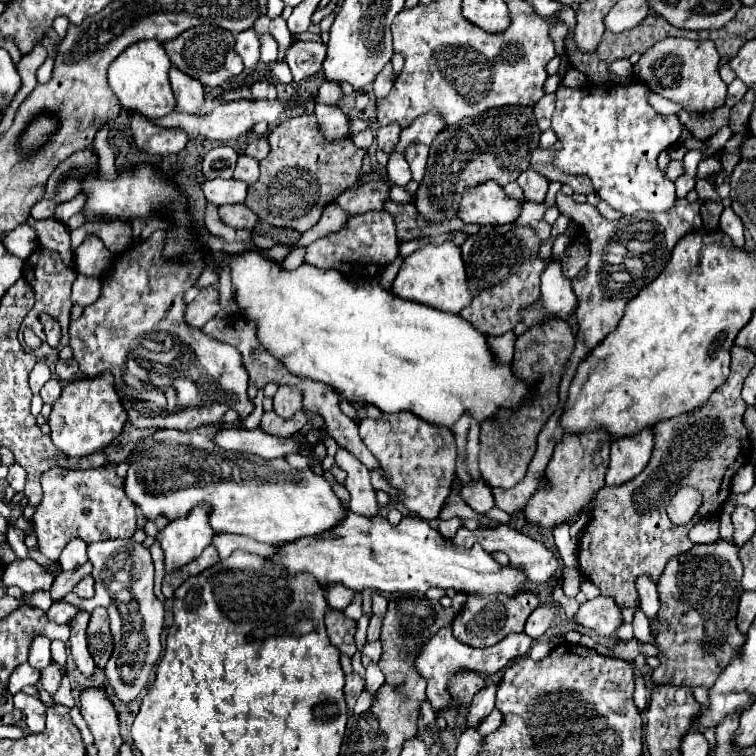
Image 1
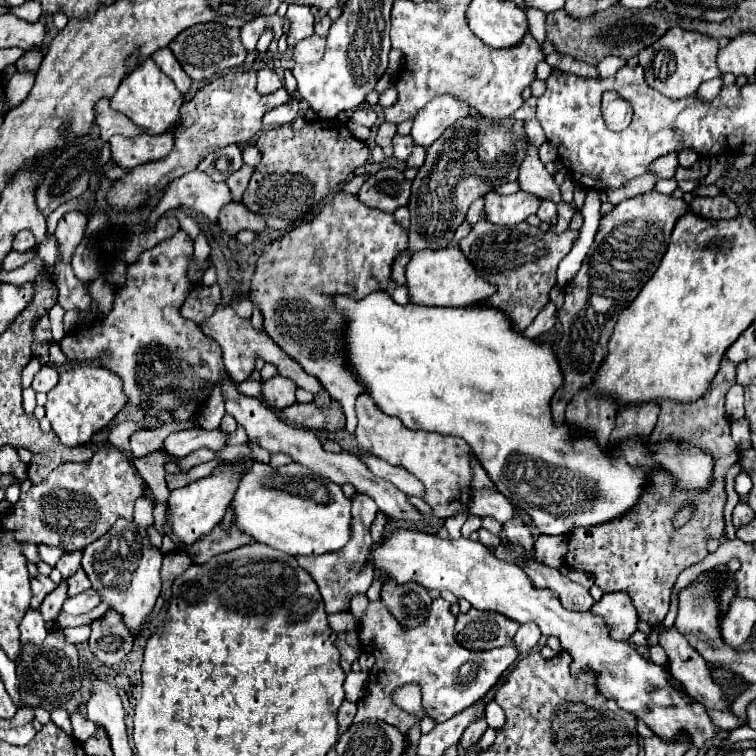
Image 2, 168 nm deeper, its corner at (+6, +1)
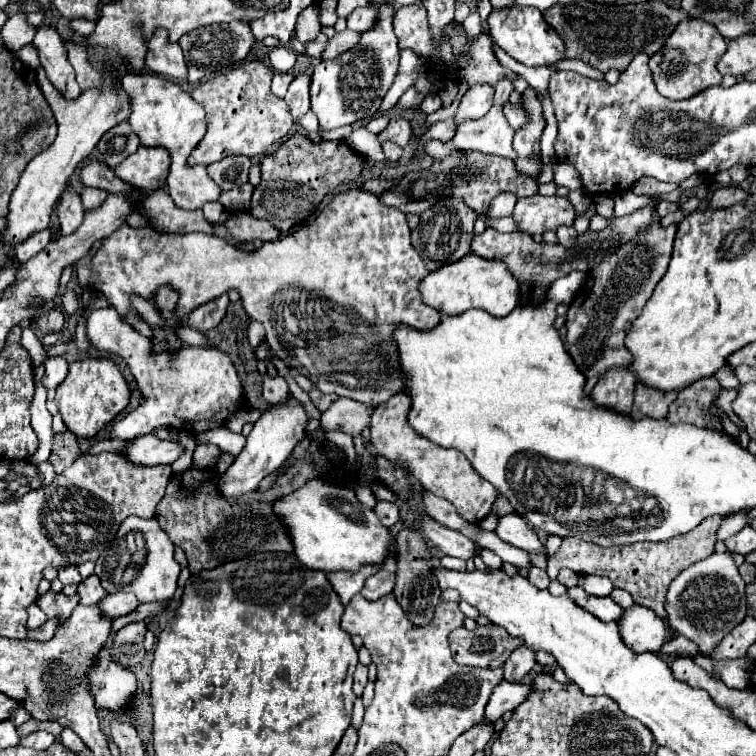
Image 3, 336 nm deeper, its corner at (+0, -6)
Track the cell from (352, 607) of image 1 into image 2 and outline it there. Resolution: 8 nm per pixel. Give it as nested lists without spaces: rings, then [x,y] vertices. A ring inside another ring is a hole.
[[[350,611],[330,614],[328,615],[328,622],[331,629],[337,634],[354,630],[358,625],[357,619]]]

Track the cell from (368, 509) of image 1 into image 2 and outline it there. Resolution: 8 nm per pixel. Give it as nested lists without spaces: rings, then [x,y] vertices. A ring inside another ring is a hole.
[[[356,493],[356,497],[352,497],[352,539],[348,541],[348,545],[338,551],[338,553],[328,553],[328,555],[320,555],[320,557],[296,557],[300,567],[304,567],[312,579],[318,583],[318,589],[324,597],[324,605],[326,605],[326,613],[334,614],[344,611],[344,607],[350,605],[350,599],[354,593],[366,593],[372,579],[374,579],[374,571],[372,571],[372,539],[370,539],[370,523],[376,517],[376,503],[372,503],[372,499],[368,499],[368,495],[360,495]]]

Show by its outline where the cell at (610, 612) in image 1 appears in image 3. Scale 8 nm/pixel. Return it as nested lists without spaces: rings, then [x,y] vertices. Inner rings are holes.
[[[638,604],[624,608],[618,628],[624,644],[634,652],[658,652],[668,640],[664,622],[650,608]]]

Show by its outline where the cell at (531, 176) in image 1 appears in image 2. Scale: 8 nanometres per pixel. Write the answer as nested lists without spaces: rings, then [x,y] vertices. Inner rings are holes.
[[[544,201],[544,203],[540,205],[540,209],[538,209],[536,215],[538,215],[542,221],[546,221],[550,227],[554,227],[556,221],[558,221],[558,217],[556,217],[556,203]]]

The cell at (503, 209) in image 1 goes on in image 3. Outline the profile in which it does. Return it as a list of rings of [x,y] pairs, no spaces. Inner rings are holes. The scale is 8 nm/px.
[[[534,194],[528,198],[518,198],[514,208],[514,222],[518,230],[528,234],[542,234],[546,230],[556,230],[556,226],[572,226],[576,214],[568,198]]]

